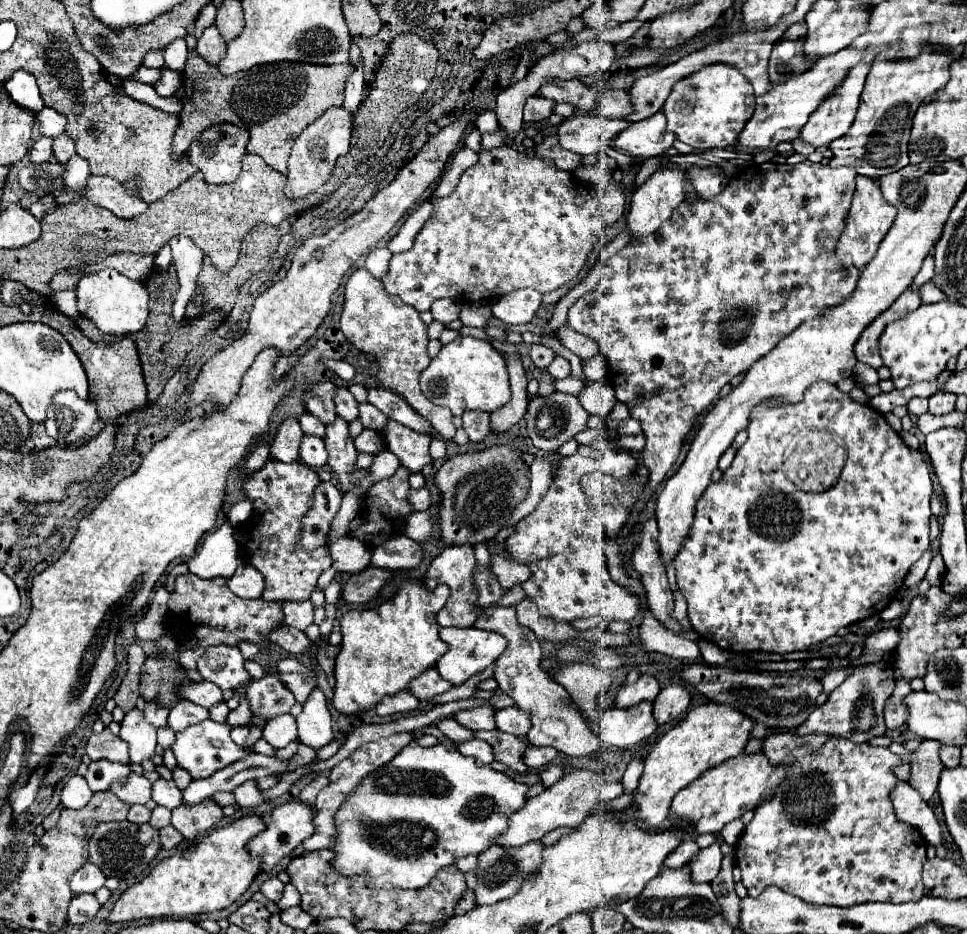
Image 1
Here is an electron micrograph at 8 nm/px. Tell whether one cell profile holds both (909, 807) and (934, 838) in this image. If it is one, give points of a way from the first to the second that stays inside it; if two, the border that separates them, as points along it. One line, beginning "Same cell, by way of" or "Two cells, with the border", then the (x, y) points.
Same cell, by way of (922, 817)

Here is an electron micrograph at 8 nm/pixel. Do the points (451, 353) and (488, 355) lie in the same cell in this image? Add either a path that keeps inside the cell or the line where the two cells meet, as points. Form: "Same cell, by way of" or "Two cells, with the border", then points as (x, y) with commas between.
Same cell, by way of (470, 350)

